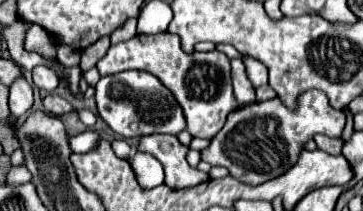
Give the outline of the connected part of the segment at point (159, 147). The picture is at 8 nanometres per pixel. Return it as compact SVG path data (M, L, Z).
M151 134L151 136L139 140L137 150L153 154L163 164L165 184L171 188L189 188L189 186L197 186L197 184L209 180L209 174L199 172L197 168L191 168L187 164L185 154L189 148L179 144L177 136Z

